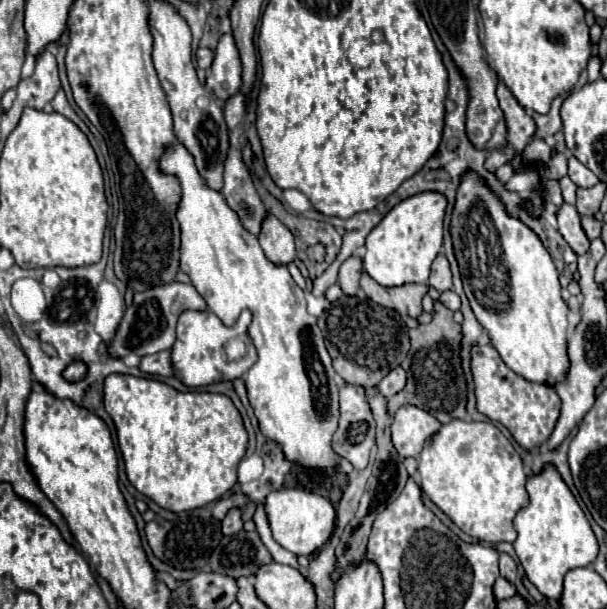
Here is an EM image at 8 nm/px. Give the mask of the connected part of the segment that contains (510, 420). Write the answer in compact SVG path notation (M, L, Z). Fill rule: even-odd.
M475 345L471 351L471 371L475 379L475 397L477 409L493 421L499 421L509 429L515 441L523 449L533 449L549 439L557 419L561 399L555 389L547 385L531 383L523 377L517 377L499 357L493 345Z

